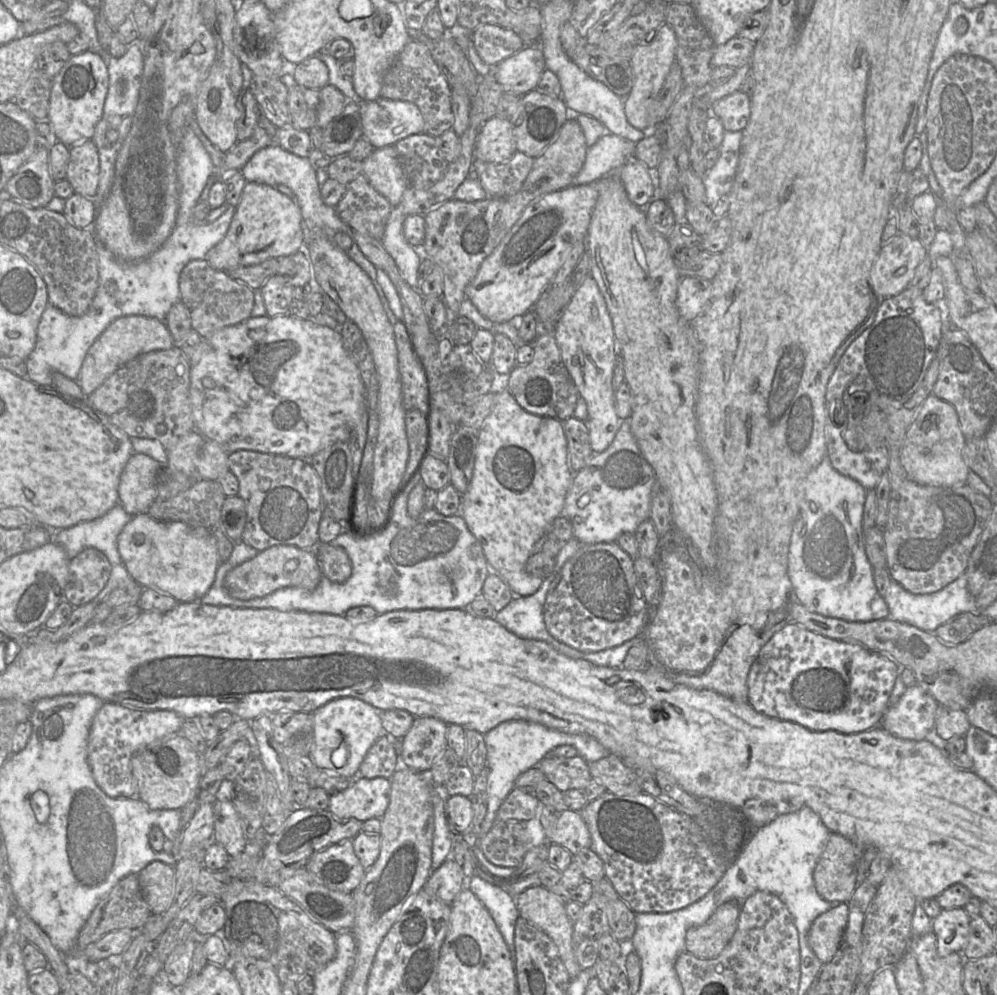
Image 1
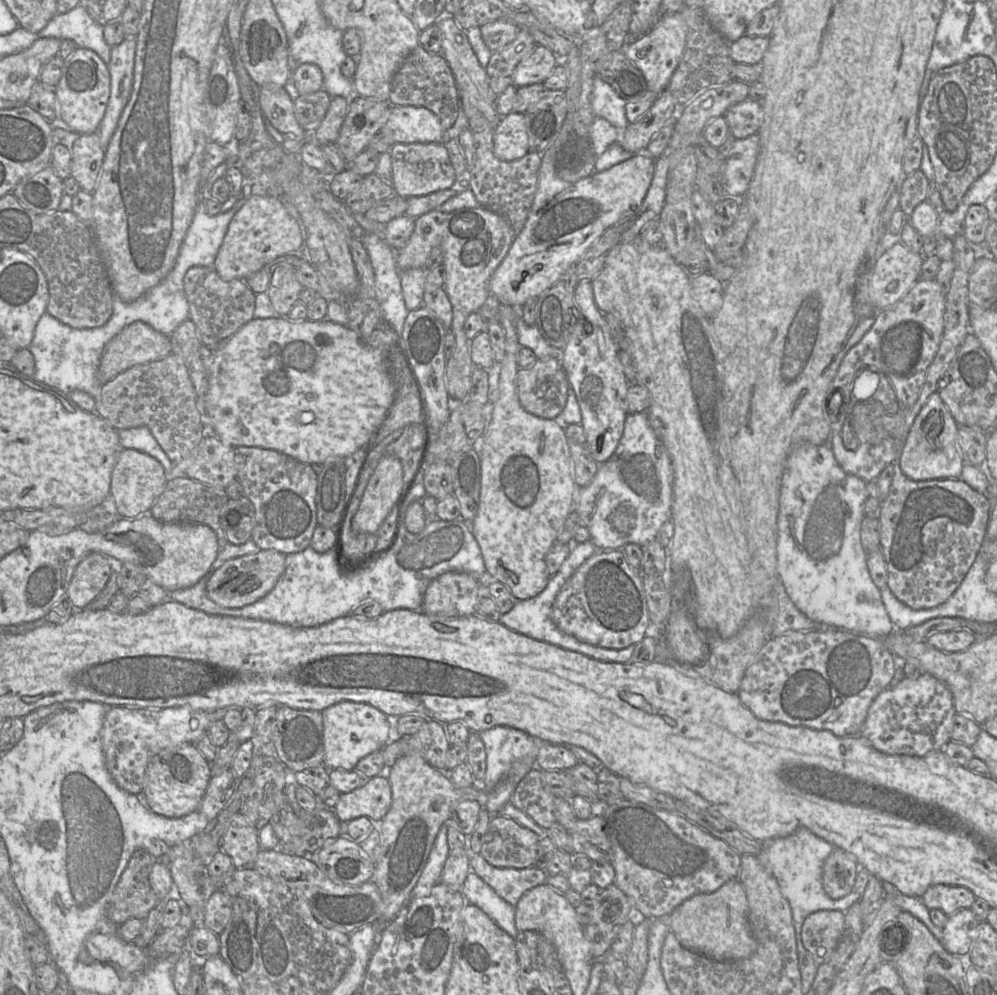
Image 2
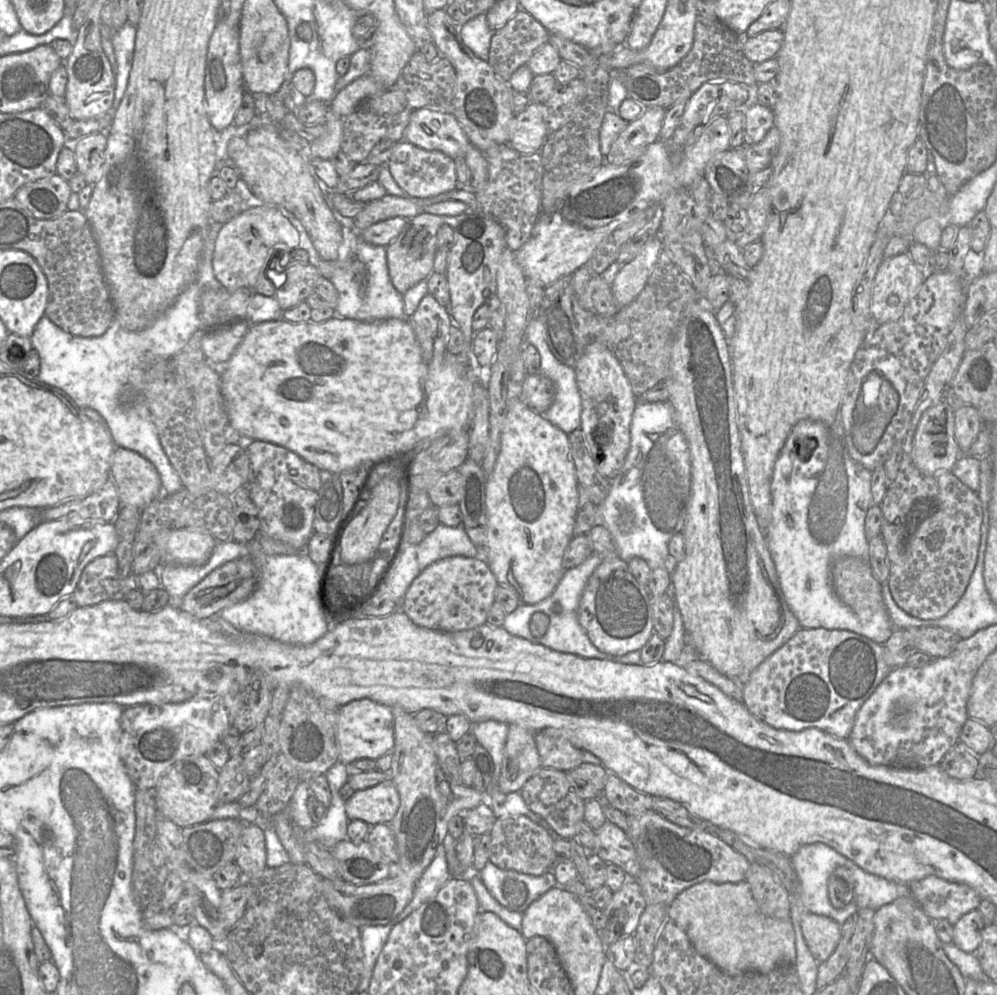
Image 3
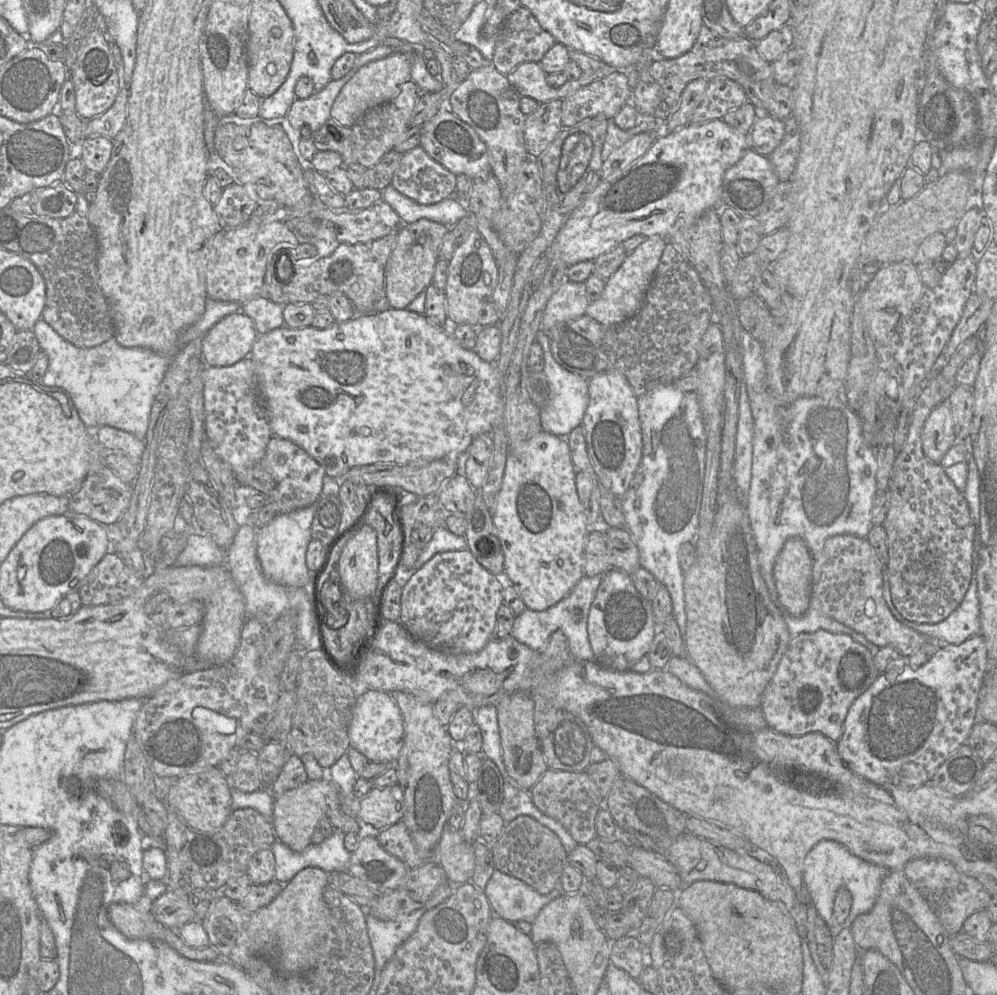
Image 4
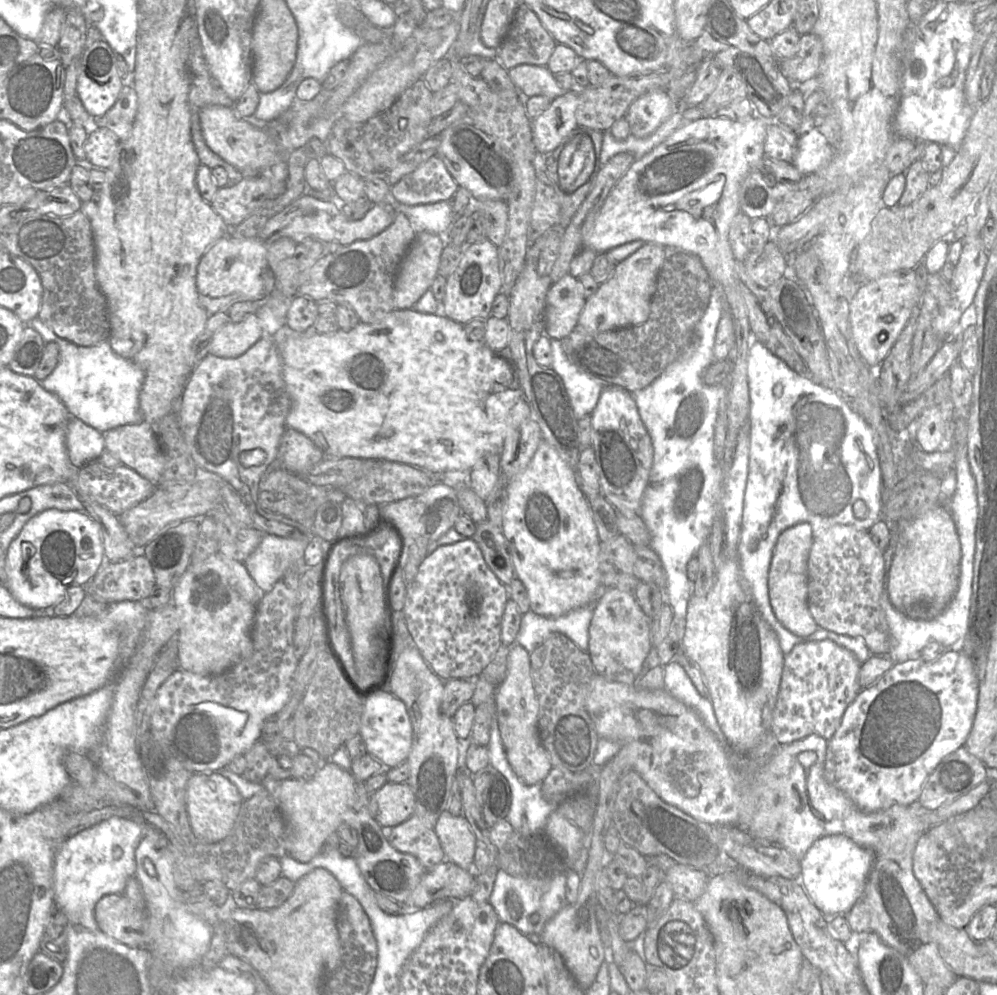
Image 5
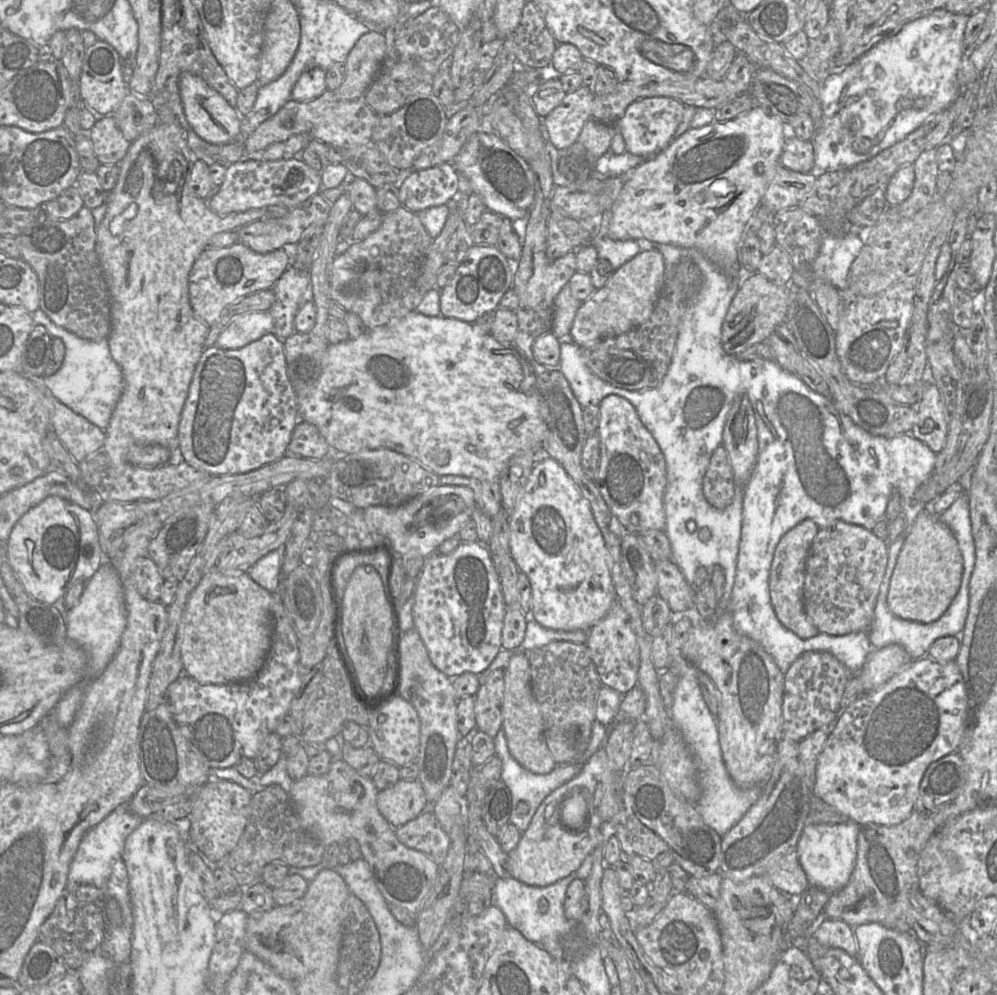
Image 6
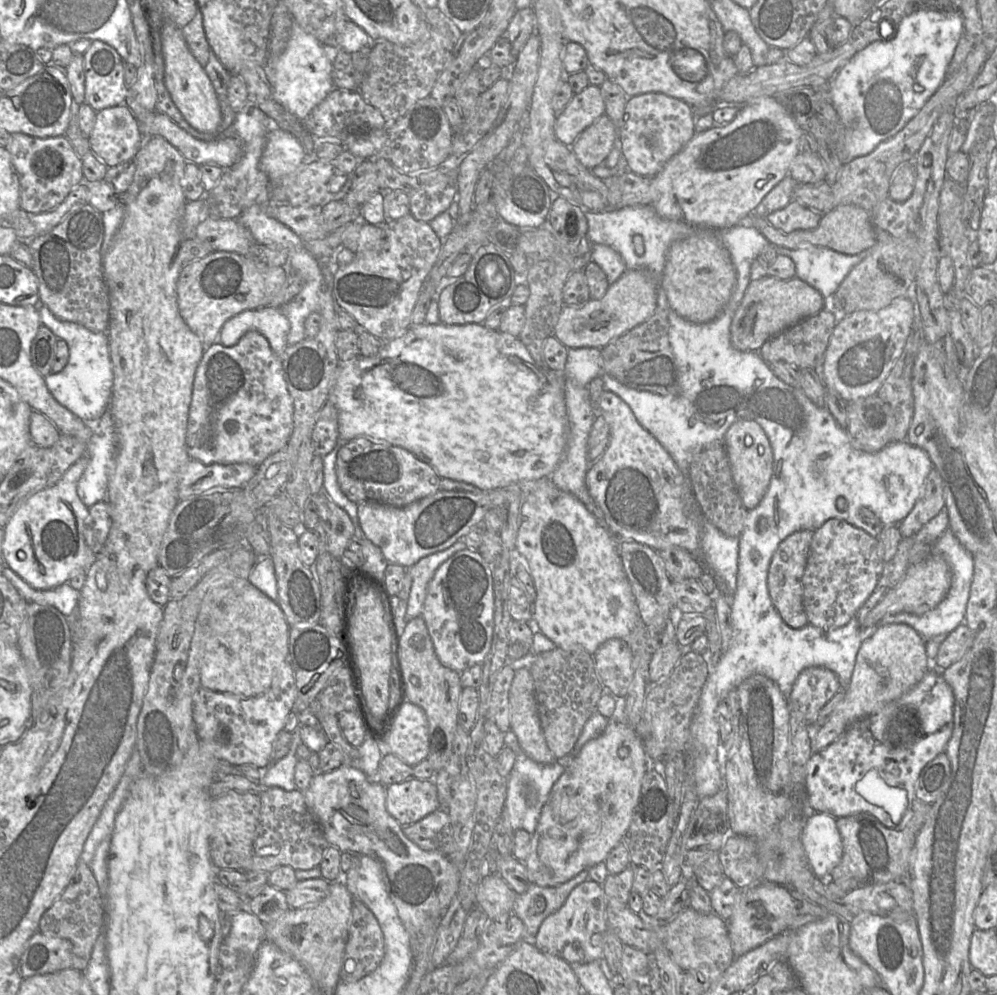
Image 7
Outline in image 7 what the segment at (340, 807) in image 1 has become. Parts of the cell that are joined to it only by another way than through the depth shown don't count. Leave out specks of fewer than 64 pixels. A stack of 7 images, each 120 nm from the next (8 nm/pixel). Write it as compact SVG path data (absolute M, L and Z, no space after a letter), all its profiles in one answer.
M418 778L388 785L385 805L402 826L415 823L441 808L434 780Z

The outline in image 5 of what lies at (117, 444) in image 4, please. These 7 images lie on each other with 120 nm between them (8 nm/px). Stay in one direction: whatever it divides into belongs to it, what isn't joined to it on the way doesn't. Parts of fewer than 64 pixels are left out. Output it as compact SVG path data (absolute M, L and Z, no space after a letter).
M145 421L136 424L123 425L104 433L105 450L118 458L120 464L131 468L140 476L157 485L165 467L165 457L155 427Z

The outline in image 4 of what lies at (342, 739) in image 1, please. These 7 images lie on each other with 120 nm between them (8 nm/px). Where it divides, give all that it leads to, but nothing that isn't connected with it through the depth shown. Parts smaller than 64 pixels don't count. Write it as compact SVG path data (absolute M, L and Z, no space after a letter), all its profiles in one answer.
M379 690L358 693L348 735L350 747L362 753L368 761L393 764L403 745L404 726L400 709L391 695Z

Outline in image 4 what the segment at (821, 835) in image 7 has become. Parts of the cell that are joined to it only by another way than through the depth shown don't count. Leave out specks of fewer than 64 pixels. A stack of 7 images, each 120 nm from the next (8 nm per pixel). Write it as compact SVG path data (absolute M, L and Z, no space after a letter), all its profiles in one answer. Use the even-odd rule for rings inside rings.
M833 840L817 843L808 852L803 863L803 878L811 900L818 914L834 931L850 927L857 916L869 912L874 907L881 883L889 871L860 859ZM840 888L847 889L852 898L850 912L843 925L836 922L833 912L835 896Z

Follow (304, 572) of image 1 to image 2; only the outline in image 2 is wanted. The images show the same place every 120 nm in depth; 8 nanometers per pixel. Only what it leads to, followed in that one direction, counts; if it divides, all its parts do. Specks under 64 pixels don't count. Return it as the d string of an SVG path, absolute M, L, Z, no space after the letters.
M260 549L257 553L240 556L224 562L210 577L206 593L219 606L240 608L267 595L285 571L286 554L275 550Z

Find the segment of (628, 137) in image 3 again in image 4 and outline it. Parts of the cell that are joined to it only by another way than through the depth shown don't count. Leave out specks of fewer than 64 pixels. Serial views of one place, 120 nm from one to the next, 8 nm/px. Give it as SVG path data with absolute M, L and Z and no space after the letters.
M654 132L639 133L613 150L608 158L603 161L601 179L614 177L631 166L648 151L657 137Z

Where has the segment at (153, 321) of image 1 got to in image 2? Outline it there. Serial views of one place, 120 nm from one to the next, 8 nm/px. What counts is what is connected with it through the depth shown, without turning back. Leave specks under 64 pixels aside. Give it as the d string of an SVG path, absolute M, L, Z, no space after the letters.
M133 322L106 344L98 368L98 379L105 384L132 366L162 360L171 353L168 336L146 323Z

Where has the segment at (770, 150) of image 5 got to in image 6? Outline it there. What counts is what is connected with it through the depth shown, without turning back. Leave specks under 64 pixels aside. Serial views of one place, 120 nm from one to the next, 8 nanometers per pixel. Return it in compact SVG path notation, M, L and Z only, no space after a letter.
M787 136L780 157L780 164L788 170L799 173L814 171L814 148L811 141Z

